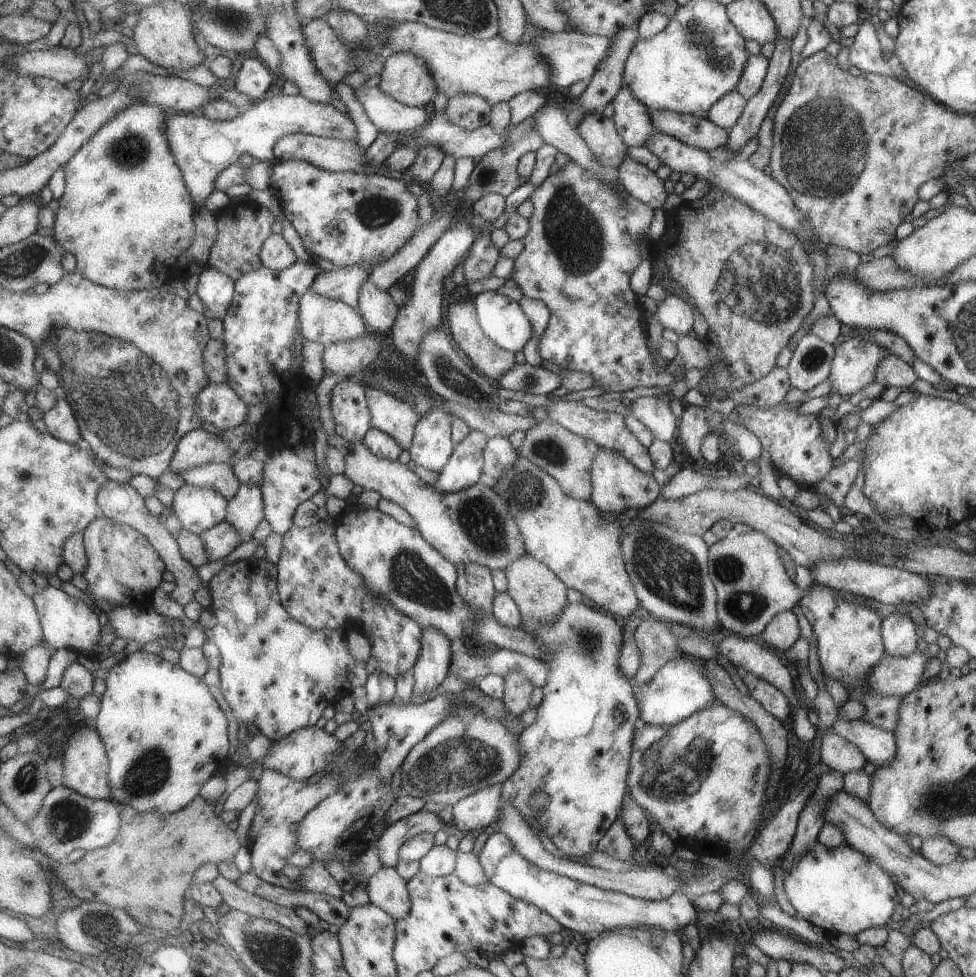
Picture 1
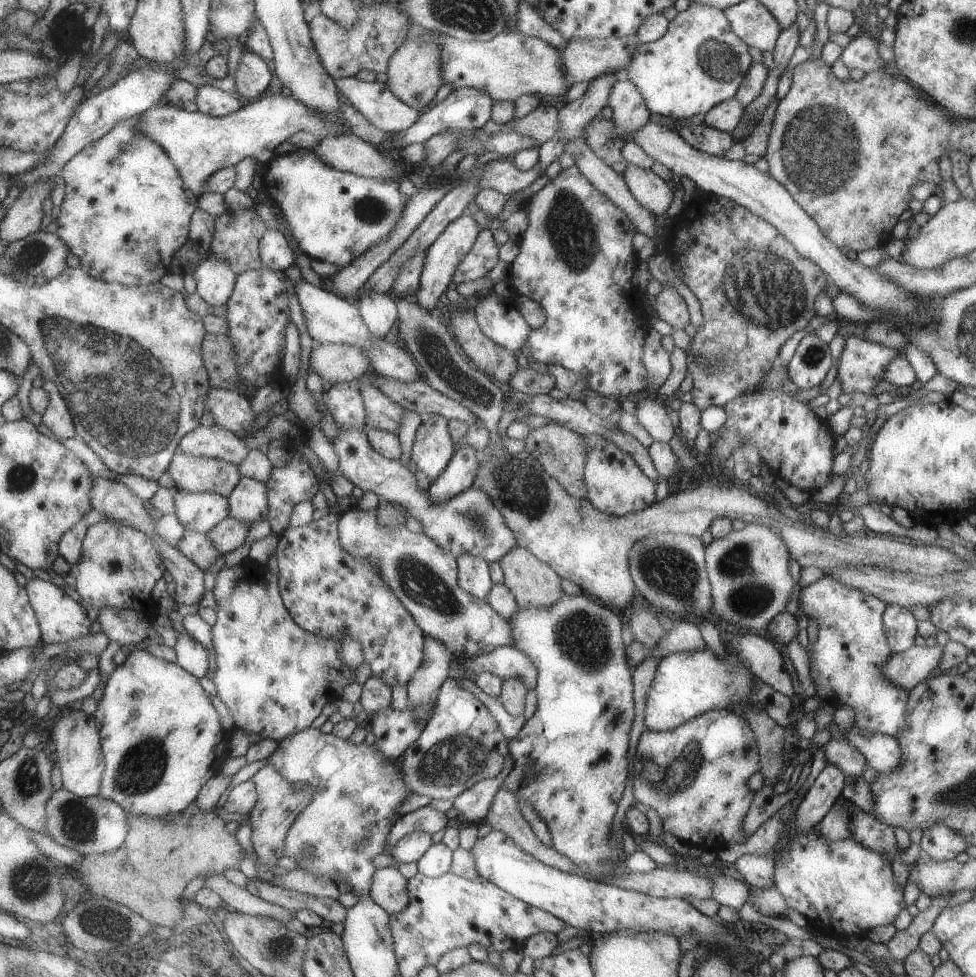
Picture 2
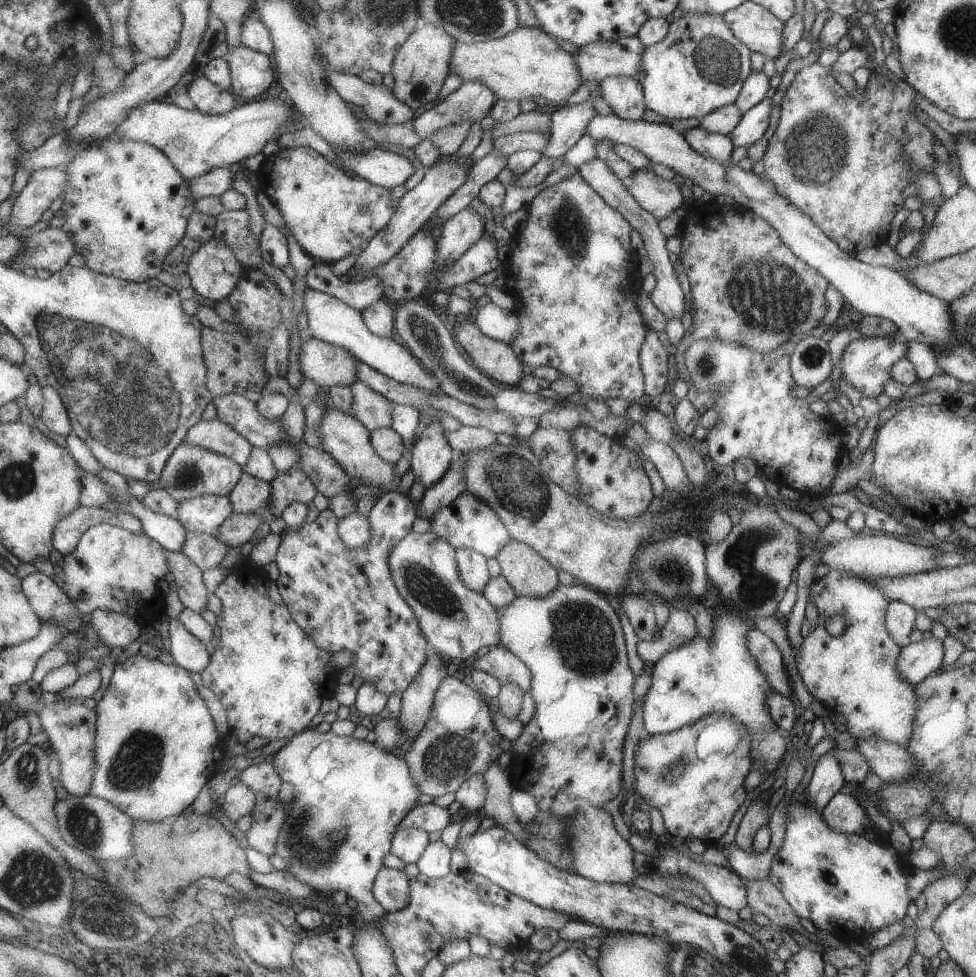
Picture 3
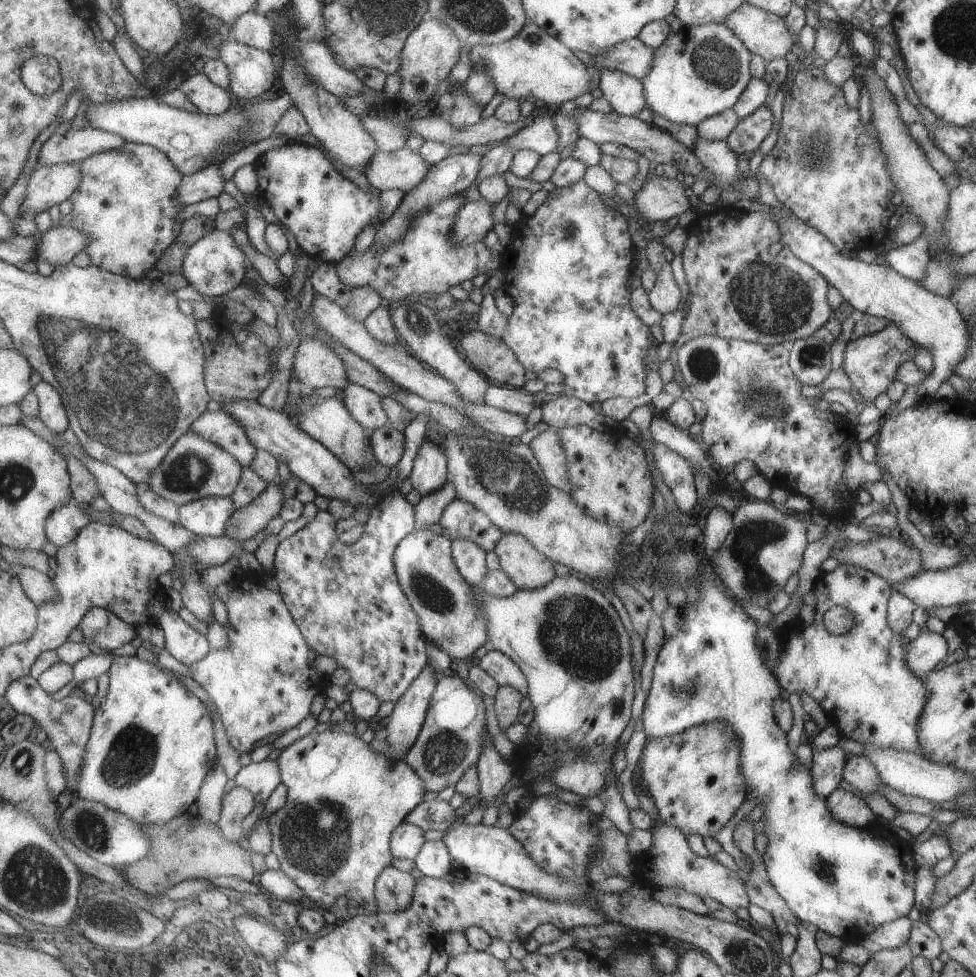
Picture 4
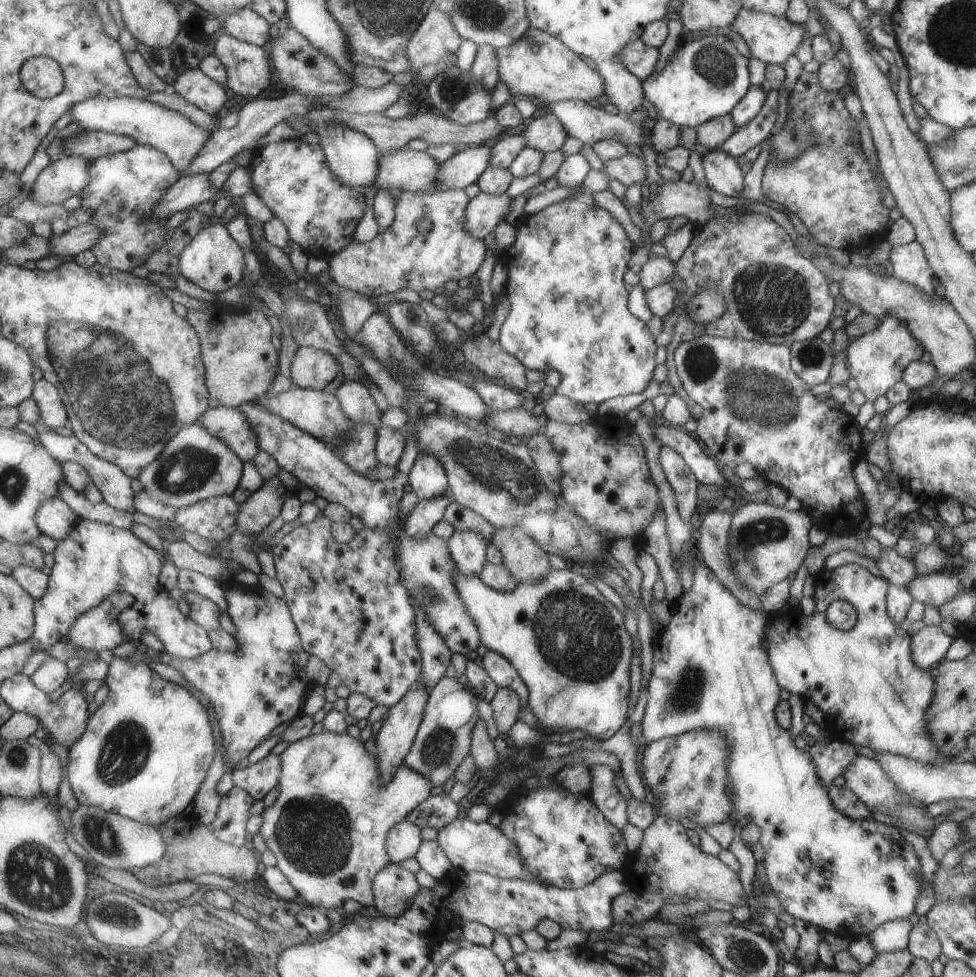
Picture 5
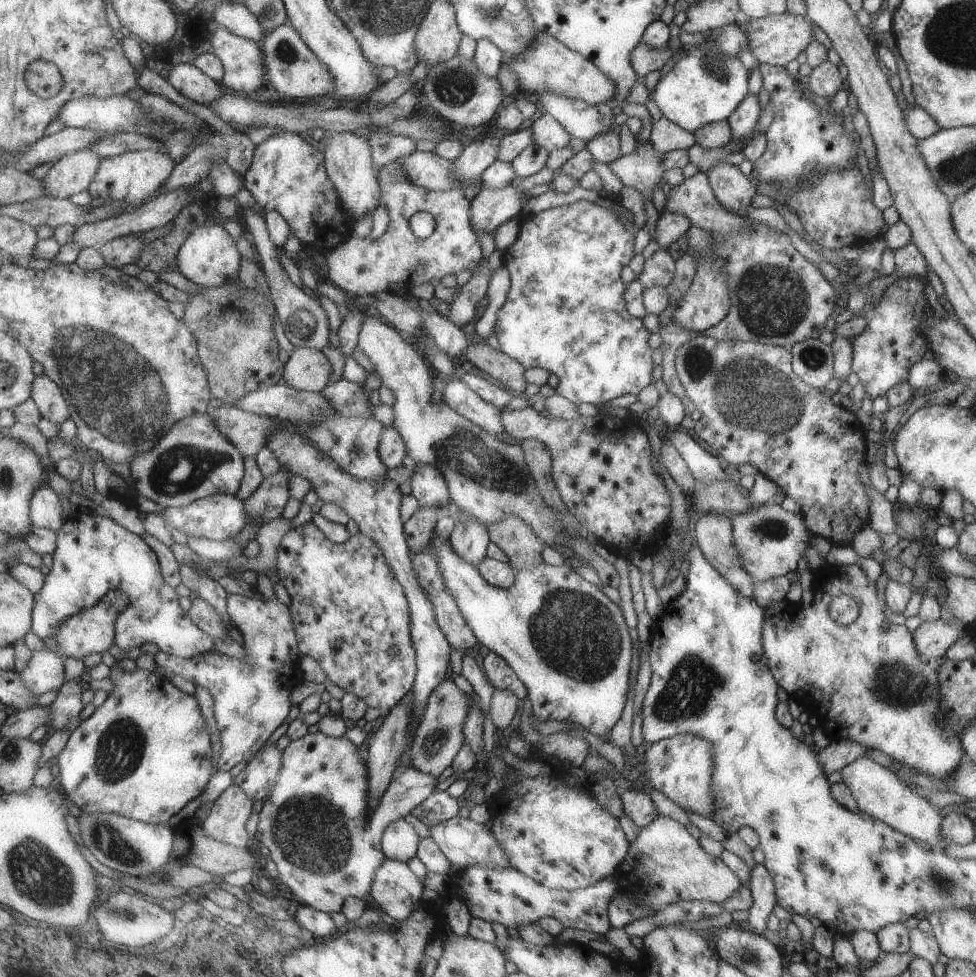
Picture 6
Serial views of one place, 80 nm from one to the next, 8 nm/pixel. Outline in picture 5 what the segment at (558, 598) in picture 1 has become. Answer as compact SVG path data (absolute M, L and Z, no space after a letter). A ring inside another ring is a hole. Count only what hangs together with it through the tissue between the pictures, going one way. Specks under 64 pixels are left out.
M519 526L495 528L491 543L502 557L502 564L517 580L539 580L550 570L547 554Z

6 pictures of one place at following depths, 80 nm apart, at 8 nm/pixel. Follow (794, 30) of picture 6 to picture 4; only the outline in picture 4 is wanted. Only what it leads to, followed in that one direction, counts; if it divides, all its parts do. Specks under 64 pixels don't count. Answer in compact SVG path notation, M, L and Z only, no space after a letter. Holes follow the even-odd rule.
M745 1L737 10L727 14L723 25L739 38L749 53L760 56L765 64L783 58L798 42L798 35L791 34L781 17Z

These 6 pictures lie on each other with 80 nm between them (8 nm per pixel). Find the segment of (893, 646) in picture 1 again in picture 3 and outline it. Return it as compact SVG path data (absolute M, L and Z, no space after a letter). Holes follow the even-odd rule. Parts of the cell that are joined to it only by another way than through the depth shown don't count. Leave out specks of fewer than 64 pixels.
M891 600L885 612L884 624L893 642L903 649L910 644L909 634L914 627L916 611L899 600Z

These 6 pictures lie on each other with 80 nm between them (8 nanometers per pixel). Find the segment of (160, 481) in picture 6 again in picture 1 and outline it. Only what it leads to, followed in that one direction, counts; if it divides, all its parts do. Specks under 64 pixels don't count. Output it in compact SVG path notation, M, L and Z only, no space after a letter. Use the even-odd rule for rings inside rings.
M213 462L202 466L191 466L189 470L181 470L178 474L183 477L187 485L213 488L221 492L227 500L235 498L242 484L235 473L234 466L231 467L227 463Z

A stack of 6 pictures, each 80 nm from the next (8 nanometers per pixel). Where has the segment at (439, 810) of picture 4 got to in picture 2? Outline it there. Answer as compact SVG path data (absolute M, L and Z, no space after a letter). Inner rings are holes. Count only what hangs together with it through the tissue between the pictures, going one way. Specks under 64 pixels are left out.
M429 806L400 816L397 822L391 826L391 830L389 830L389 836L387 836L383 853L391 855L393 844L401 836L405 836L405 834L410 834L411 832L425 832L432 835L441 829L445 829L447 821L448 819L443 812L437 812L437 810L433 810Z

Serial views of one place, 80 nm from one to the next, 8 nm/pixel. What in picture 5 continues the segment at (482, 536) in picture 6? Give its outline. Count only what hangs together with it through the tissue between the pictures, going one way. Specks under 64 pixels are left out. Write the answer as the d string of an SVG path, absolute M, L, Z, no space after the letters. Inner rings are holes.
M454 530L446 540L451 561L463 572L478 576L486 562L485 540L473 530Z

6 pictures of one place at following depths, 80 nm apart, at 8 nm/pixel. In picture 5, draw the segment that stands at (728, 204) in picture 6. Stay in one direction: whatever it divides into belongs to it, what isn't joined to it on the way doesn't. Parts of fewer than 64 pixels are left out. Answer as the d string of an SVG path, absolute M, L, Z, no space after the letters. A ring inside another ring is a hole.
M719 148L701 150L701 165L709 189L727 197L743 190L744 172L733 156L721 152Z

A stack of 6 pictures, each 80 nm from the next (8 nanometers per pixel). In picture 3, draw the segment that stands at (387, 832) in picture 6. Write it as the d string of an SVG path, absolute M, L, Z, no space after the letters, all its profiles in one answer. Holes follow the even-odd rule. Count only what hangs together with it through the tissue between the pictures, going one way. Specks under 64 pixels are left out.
M401 828L393 834L390 854L406 864L416 863L428 845L427 832L415 828Z

